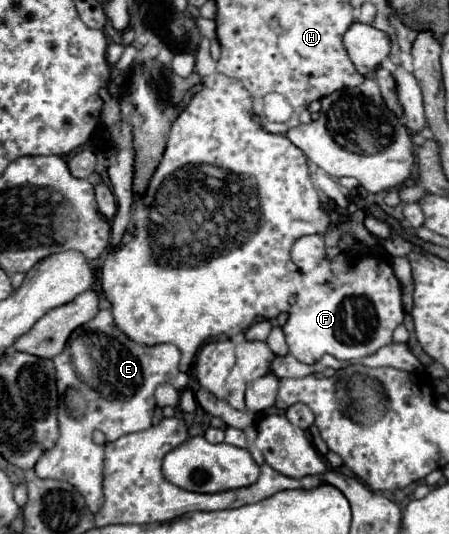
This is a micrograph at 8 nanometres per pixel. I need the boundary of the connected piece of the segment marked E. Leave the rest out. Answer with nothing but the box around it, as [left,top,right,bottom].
[35,309,189,513]

